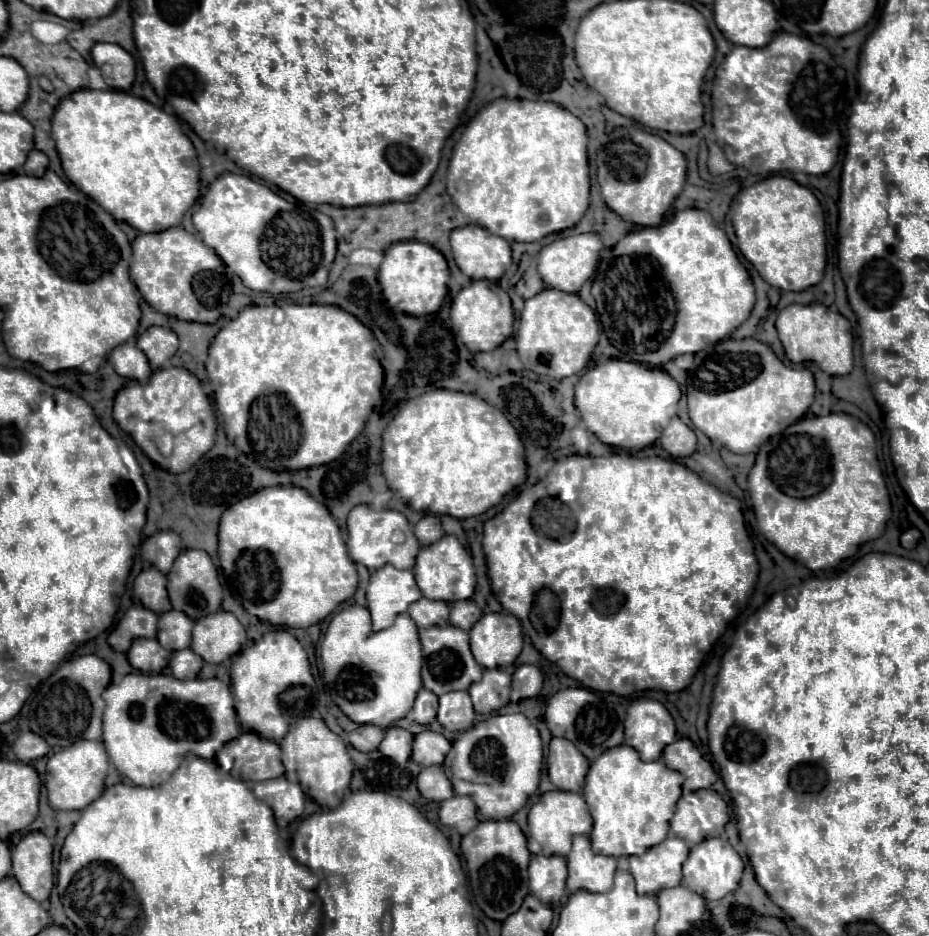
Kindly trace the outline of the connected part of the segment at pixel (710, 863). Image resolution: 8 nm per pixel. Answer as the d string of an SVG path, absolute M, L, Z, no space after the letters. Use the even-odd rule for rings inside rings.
M708 838L706 842L700 842L698 846L690 848L690 856L682 866L682 872L684 872L682 884L686 888L702 894L702 898L706 898L706 900L720 900L728 892L734 892L738 888L742 870L744 870L742 858L732 850L728 840L724 840L724 838Z

